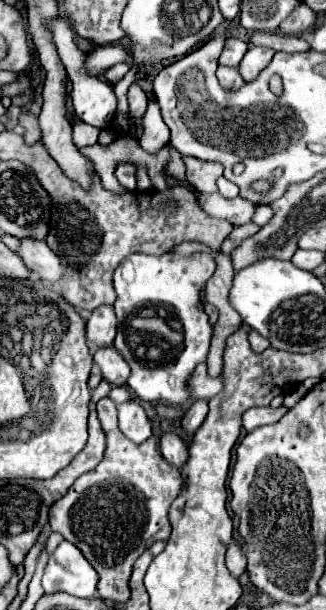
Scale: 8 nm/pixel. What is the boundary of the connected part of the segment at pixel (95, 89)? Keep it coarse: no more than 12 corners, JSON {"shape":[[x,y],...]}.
{"shape":[[68,18],[48,20],[72,82],[74,112],[106,128],[116,112],[108,82],[86,74]]}

